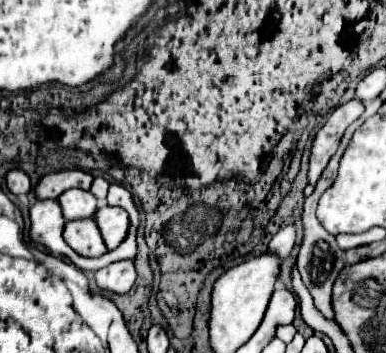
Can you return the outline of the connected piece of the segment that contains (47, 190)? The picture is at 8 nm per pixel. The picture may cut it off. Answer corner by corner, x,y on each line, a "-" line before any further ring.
66,169
66,171
56,171
56,173
48,173
40,179
40,183
36,185
36,195
38,199
58,199
64,191
68,189
90,189
94,177
86,171
80,169

